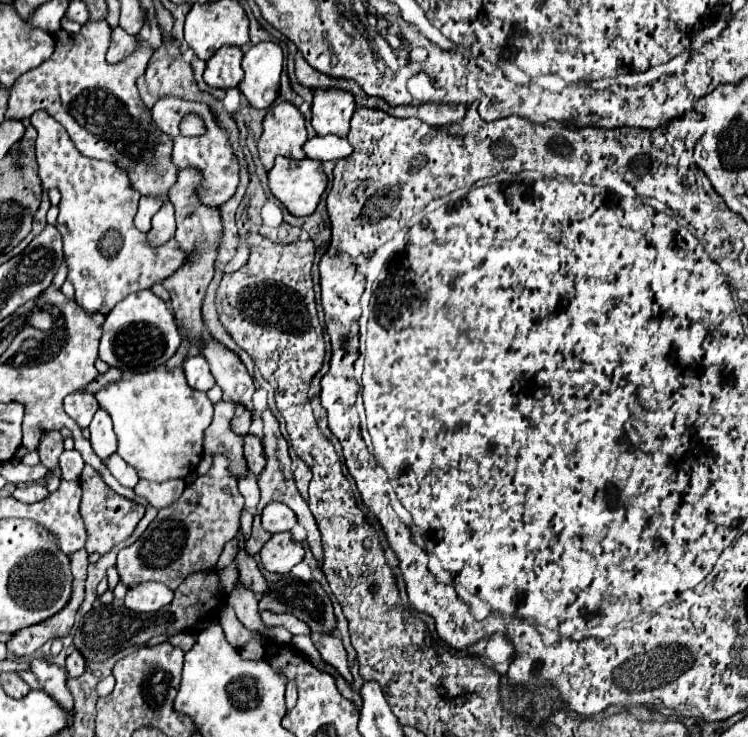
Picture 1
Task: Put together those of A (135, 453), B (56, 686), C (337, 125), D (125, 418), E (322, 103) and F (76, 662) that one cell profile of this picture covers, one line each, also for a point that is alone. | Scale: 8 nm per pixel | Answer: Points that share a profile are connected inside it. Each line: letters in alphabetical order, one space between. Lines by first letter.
A D
B
C E
F

